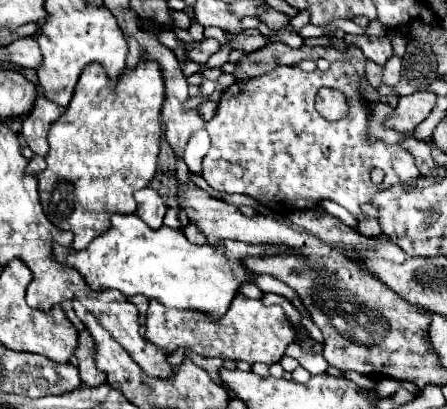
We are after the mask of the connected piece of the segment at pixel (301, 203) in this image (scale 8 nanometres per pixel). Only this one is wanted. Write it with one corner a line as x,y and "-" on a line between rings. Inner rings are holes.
333,62
327,72
305,72
297,66
285,66
275,68
273,72
259,78
239,80
223,92
215,118
205,126
211,136
211,148
203,158
203,178
219,192
247,194
279,216
293,214
295,210
317,208
323,200
333,200
347,208
355,218
363,218
365,212
361,206
371,202
377,192
393,184
413,184
419,178
415,158
409,150
405,150
401,144
389,146
383,140
369,138
369,116
369,102
361,94
359,74
351,62
-
319,86
341,90
347,96
349,114
345,118
339,122
329,122
319,116
313,102
-
375,168
385,172
381,184
371,180
371,172

